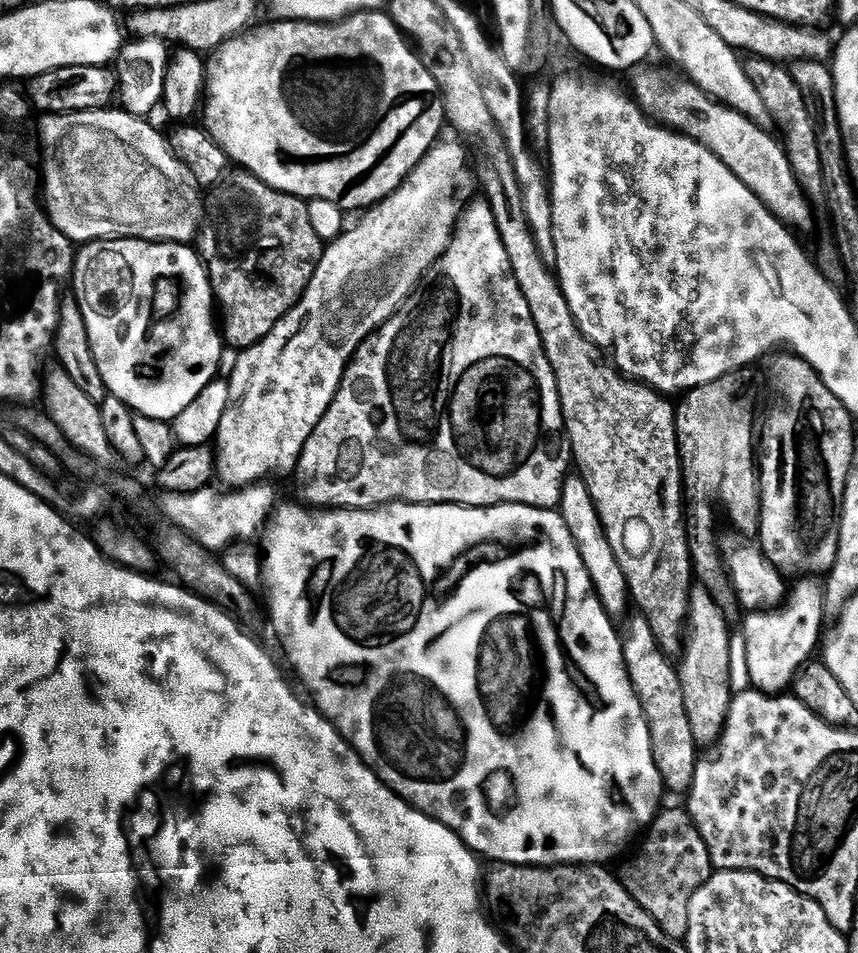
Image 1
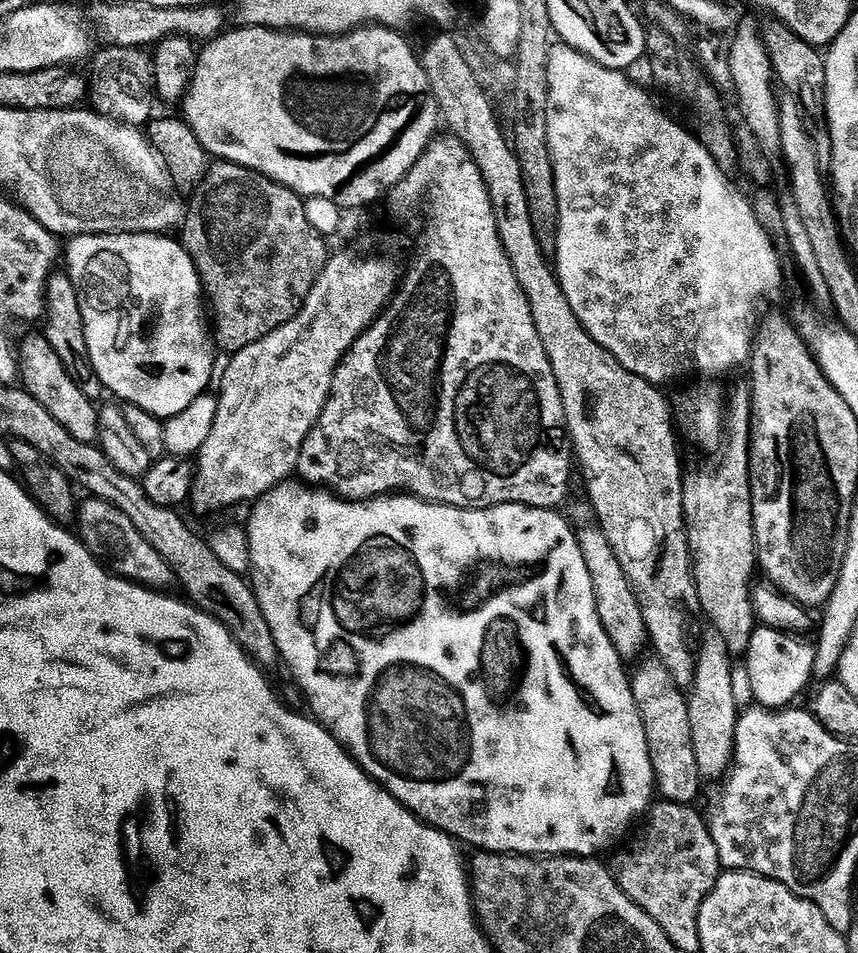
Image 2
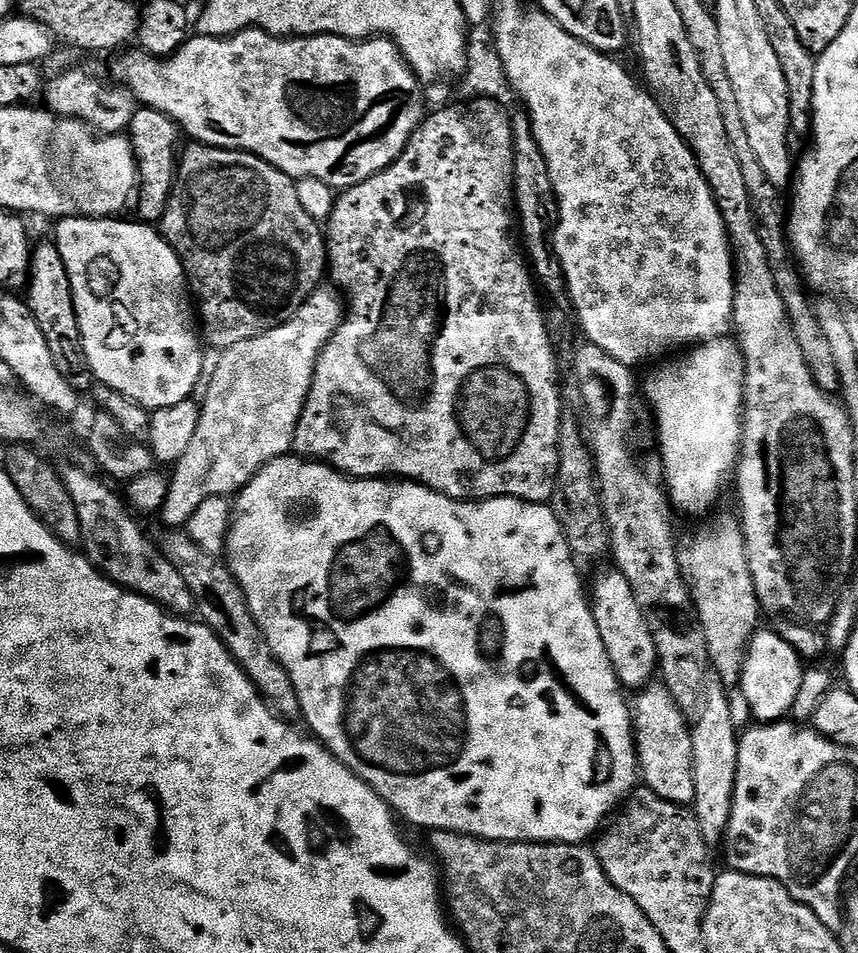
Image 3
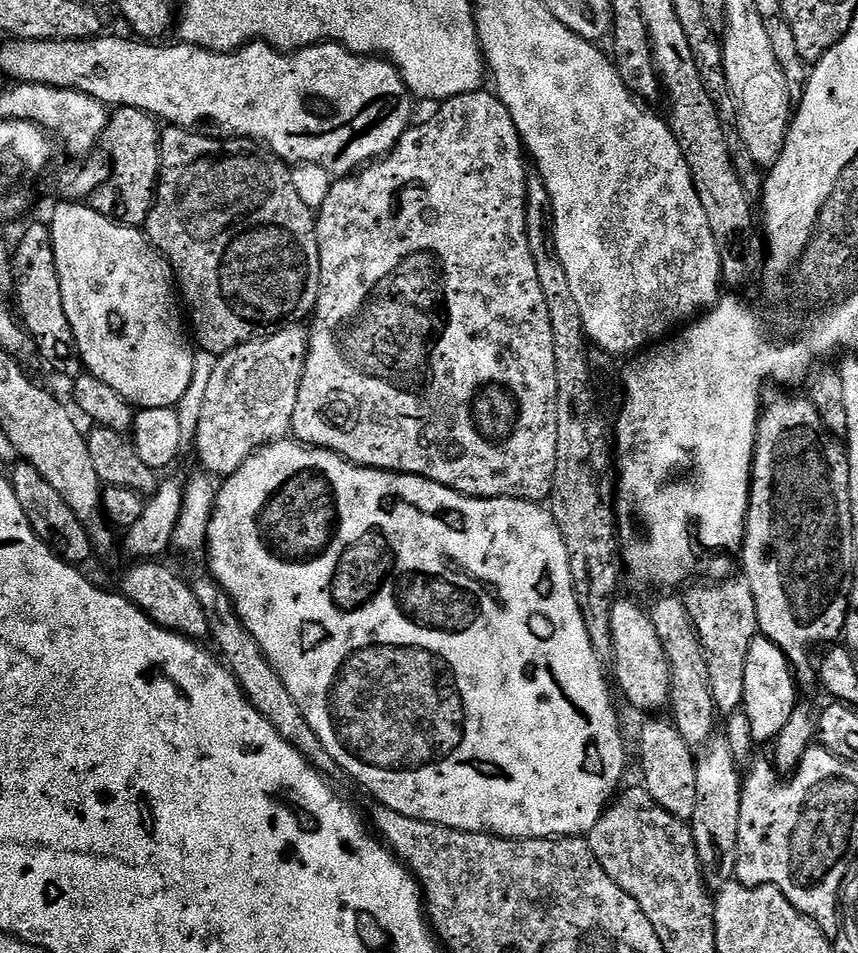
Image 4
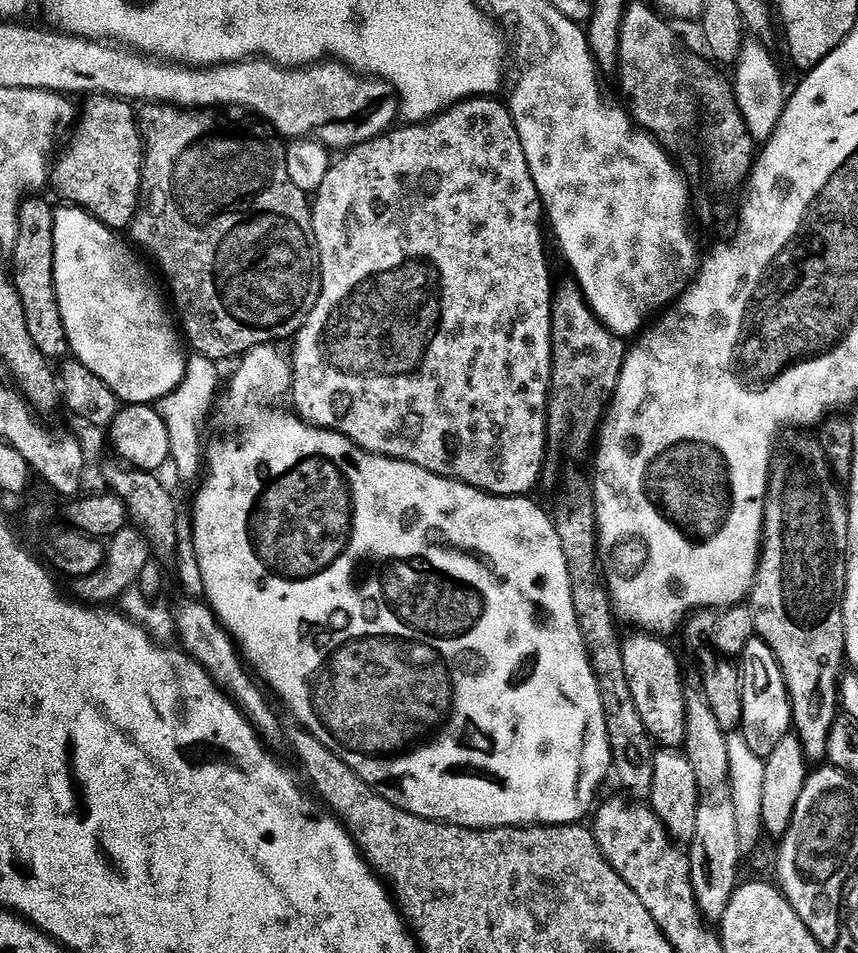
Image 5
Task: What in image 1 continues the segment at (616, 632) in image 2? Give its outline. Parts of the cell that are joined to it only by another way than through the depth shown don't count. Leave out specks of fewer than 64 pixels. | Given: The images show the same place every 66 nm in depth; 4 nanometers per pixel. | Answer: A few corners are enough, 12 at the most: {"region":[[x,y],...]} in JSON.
{"region":[[565,479],[558,511],[611,618],[630,609],[626,574],[590,490]]}

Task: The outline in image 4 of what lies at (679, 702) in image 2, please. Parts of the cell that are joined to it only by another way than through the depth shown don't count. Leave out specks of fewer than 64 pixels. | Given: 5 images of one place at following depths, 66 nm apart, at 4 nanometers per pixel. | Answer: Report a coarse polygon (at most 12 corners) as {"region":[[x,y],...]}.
{"region":[[669,719],[640,732],[643,788],[691,821],[697,759]]}

